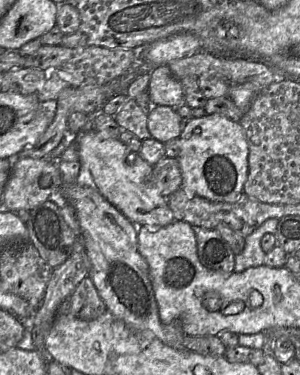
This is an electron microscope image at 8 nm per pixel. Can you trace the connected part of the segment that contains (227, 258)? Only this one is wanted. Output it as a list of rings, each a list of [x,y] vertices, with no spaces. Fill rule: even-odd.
[[[193,227],[200,262],[208,269],[221,273],[234,272],[235,254],[215,229]]]

